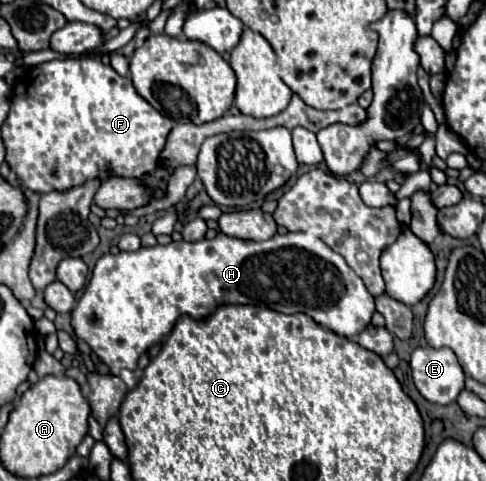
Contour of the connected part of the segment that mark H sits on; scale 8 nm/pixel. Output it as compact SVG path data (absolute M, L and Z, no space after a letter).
M219 233L215 239L203 239L197 243L179 241L141 247L135 253L121 251L117 255L103 255L93 269L93 277L81 301L73 309L73 331L93 349L99 361L109 367L109 375L119 375L121 369L135 371L139 355L151 345L165 341L181 315L203 319L219 305L227 303L259 305L279 313L307 313L319 325L347 339L361 333L375 313L373 295L365 289L361 277L319 237L309 233L277 233L267 241L249 241Z

